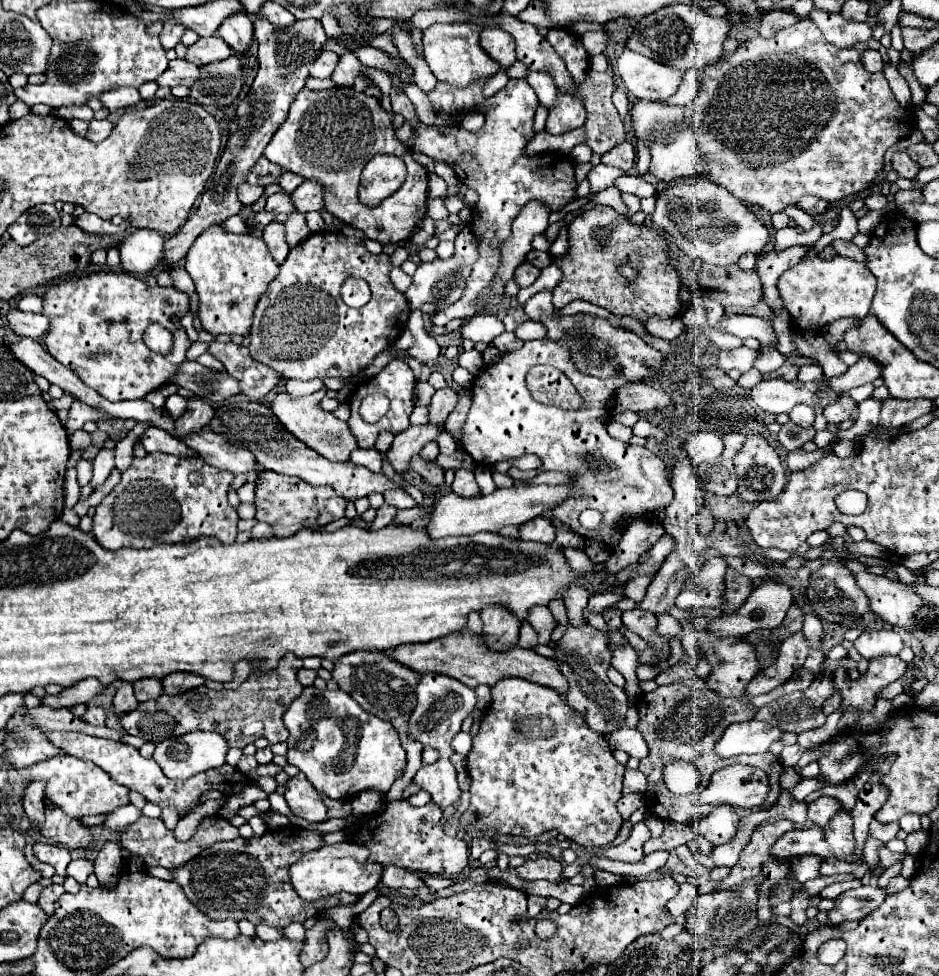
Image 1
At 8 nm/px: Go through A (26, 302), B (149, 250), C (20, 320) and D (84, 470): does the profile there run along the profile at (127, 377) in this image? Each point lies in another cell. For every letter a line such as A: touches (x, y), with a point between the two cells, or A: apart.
A: touches (42, 303)
B: touches (131, 274)
C: touches (49, 324)
D: apart

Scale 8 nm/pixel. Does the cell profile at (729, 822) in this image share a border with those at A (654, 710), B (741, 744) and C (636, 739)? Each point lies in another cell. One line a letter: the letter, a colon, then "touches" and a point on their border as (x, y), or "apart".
A: touches (702, 817)
B: apart
C: apart

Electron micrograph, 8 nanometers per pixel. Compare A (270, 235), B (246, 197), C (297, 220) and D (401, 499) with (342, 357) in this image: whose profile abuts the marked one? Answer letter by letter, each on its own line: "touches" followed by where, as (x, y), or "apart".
A: touches (286, 257)
B: apart
C: touches (301, 241)
D: apart

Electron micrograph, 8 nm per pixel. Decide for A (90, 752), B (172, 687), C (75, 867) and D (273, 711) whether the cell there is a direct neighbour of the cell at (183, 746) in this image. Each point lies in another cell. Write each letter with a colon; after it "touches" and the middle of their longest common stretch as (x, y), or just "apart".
A: touches (183, 779)
B: apart
C: apart
D: touches (195, 730)

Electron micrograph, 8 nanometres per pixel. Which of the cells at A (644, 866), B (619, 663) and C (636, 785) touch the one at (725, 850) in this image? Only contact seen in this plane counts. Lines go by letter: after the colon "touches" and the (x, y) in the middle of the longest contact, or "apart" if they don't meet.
A: apart
B: apart
C: apart

